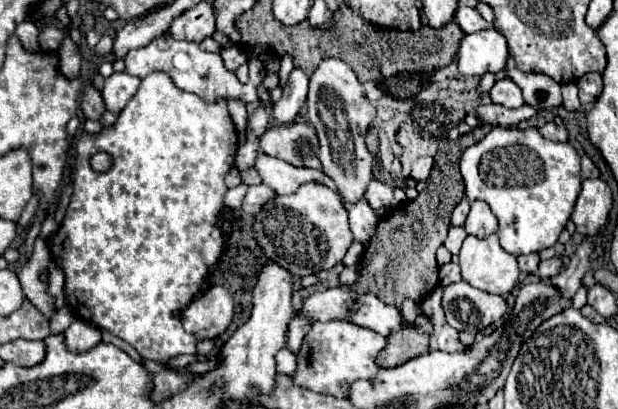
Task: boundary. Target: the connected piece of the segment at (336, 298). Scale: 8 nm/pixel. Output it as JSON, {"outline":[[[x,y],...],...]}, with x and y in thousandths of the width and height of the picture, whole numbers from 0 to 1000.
{"outline":[[[544,699],[544,704],[524,709],[524,714],[508,714],[508,719],[495,724],[489,738],[489,758],[482,768],[498,778],[505,792],[534,787],[534,782],[557,782],[557,787],[570,787],[570,792],[586,797],[586,802],[599,802],[618,822],[628,822],[654,797],[654,778],[650,778],[644,753],[625,748],[608,724],[583,719],[563,699]]]}

